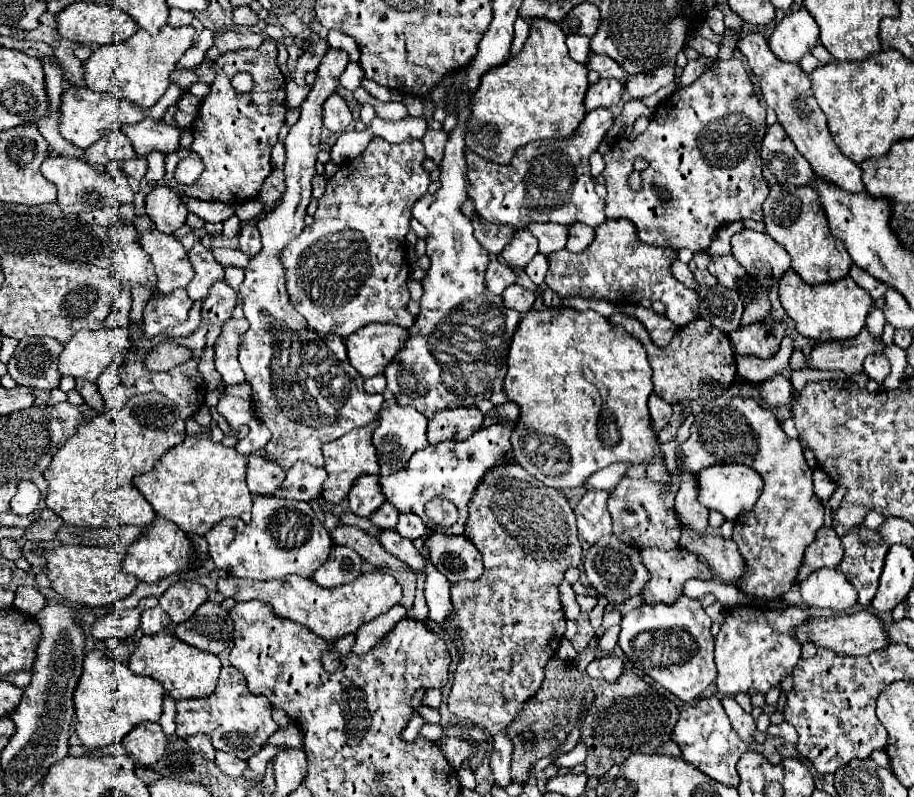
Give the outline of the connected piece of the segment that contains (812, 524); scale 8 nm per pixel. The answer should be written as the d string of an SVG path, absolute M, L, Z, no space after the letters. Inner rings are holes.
M728 395L728 399L710 399L710 403L702 403L696 419L690 439L680 447L690 471L702 471L702 467L718 463L744 463L764 477L760 499L734 527L732 539L746 563L746 575L742 575L736 587L752 597L782 597L796 581L804 549L824 523L824 507L812 491L812 469L806 465L802 445L786 437L772 409L752 397Z

